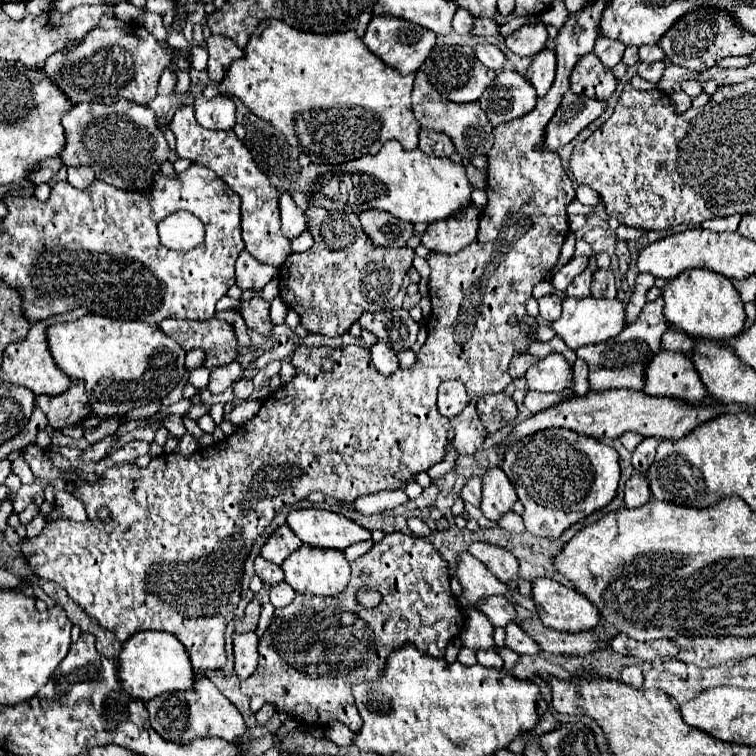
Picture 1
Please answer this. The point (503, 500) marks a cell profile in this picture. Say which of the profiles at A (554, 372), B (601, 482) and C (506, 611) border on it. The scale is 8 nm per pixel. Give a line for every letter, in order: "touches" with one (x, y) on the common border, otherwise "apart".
A: apart
B: touches (510, 481)
C: apart

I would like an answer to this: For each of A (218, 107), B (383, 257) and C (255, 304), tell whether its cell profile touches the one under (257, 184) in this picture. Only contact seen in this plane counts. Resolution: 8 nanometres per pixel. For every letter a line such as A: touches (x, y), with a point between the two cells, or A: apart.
A: touches (204, 126)
B: touches (284, 260)
C: apart

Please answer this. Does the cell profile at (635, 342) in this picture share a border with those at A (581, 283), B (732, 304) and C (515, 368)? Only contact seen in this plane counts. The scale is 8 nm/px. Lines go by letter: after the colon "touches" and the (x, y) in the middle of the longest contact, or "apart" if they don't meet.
A: apart
B: touches (662, 310)
C: apart

